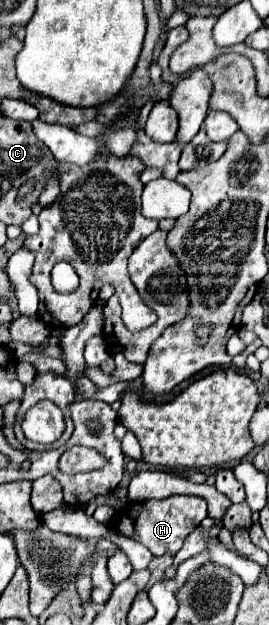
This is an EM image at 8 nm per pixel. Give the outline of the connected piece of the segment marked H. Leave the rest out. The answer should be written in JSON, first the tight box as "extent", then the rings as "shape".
{"extent":[115,495,207,555],"shape":[[[171,495],[167,499],[161,501],[131,501],[127,503],[123,509],[123,513],[119,513],[119,521],[115,523],[115,529],[125,535],[125,537],[133,537],[135,541],[147,545],[147,549],[153,555],[163,555],[163,553],[171,553],[175,555],[185,537],[207,517],[207,501],[203,497],[195,497],[195,495]]]}

